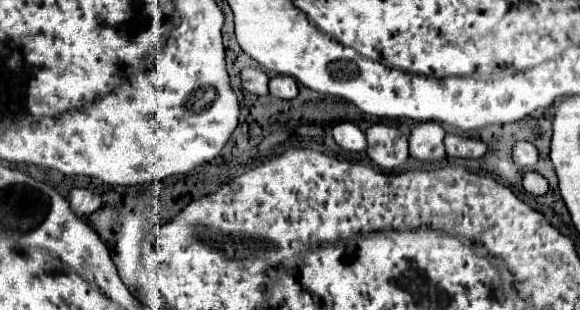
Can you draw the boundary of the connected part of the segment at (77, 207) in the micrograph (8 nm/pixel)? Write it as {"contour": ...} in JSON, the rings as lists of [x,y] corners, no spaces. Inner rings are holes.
{"contour":[[[73,189],[69,193],[69,203],[79,217],[87,217],[101,207],[101,197],[91,193],[89,189]]]}

